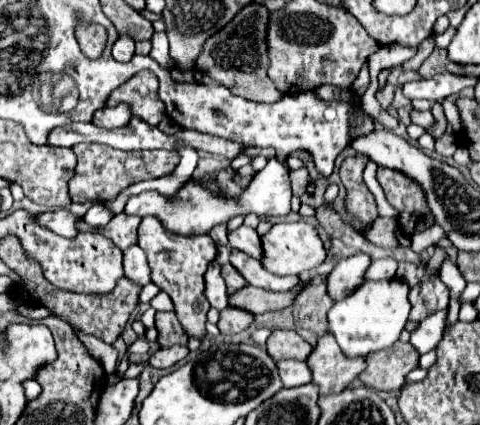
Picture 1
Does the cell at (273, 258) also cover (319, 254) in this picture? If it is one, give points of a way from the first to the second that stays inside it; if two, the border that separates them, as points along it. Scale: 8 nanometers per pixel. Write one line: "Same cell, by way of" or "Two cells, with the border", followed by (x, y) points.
Same cell, by way of (294, 258)

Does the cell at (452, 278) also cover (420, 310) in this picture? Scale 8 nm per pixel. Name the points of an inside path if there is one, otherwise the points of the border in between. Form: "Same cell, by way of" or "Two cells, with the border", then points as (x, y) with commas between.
Two cells, with the border (437, 273), (443, 284), (445, 284), (445, 286), (449, 288), (448, 307)

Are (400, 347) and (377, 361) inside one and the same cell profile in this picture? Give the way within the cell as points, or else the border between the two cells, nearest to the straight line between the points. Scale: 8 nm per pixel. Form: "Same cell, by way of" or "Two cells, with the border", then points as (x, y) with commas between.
Same cell, by way of (392, 362)

